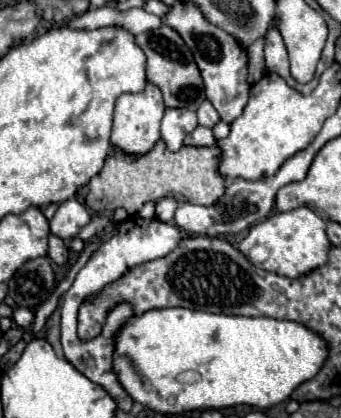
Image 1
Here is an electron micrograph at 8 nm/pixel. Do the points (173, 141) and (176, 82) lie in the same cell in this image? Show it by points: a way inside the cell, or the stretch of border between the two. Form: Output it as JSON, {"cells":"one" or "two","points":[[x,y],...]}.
{"cells":"two","points":[[167,107],[188,109],[192,110],[192,112],[197,111]]}

